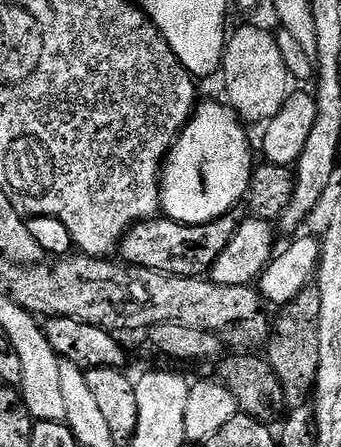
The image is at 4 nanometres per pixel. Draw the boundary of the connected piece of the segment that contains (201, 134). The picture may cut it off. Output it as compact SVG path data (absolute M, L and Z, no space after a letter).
M201 102L197 106L162 168L160 206L167 218L179 223L209 223L229 214L233 210L232 206L239 199L241 202L245 198L248 183L252 180L254 162L252 163L252 147L244 132L245 124L231 106L221 103Z

